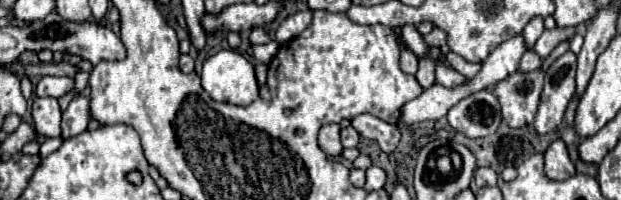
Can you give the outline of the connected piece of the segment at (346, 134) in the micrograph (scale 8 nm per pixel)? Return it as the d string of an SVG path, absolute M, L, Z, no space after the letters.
M352 125L346 127L346 129L342 129L340 135L342 135L342 145L344 145L344 147L356 147L356 145L358 145L360 135L358 135L358 131L356 131Z

